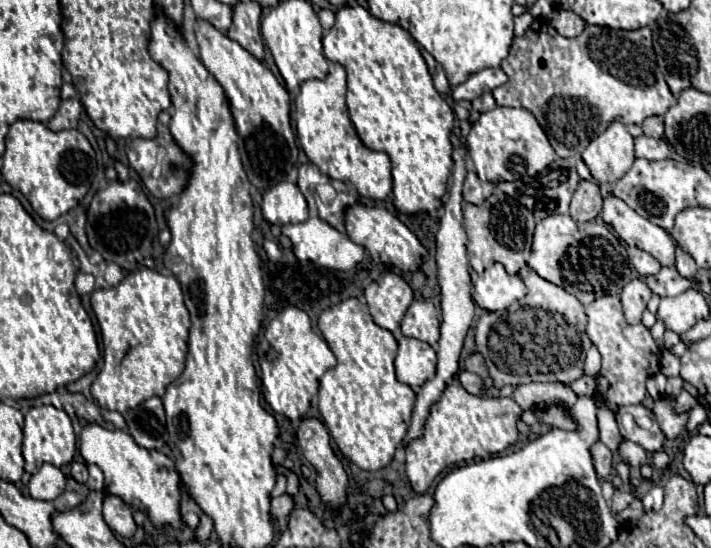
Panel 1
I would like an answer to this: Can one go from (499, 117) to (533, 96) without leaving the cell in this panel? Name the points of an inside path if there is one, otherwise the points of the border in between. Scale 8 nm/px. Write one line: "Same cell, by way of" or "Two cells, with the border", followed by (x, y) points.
Two cells, with the border (498, 106), (526, 108), (528, 112), (531, 112), (542, 127), (542, 130), (546, 133), (556, 156)

